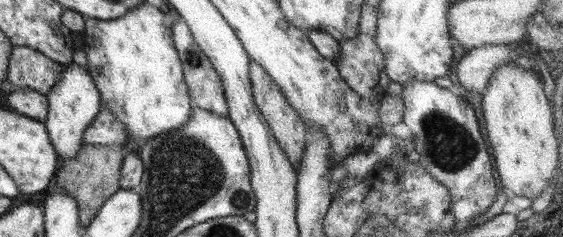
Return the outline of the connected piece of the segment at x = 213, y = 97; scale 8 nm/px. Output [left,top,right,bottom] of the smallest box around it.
[171,23,229,117]

